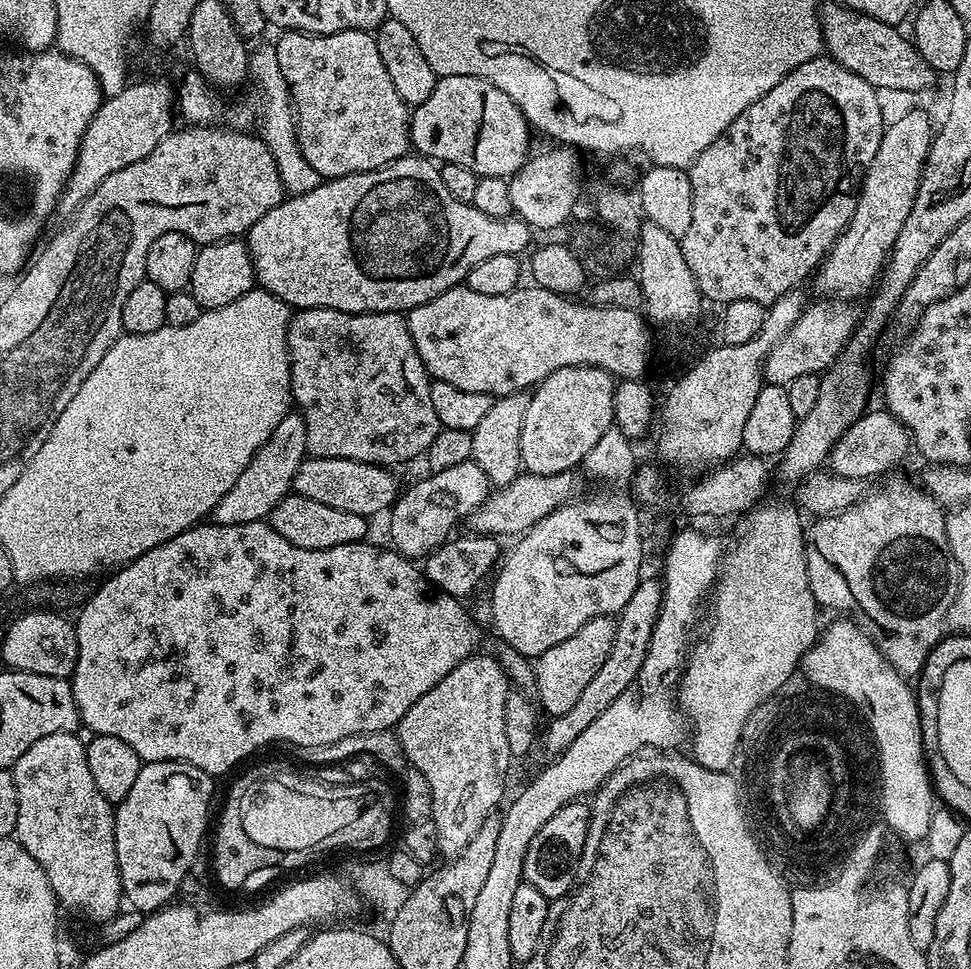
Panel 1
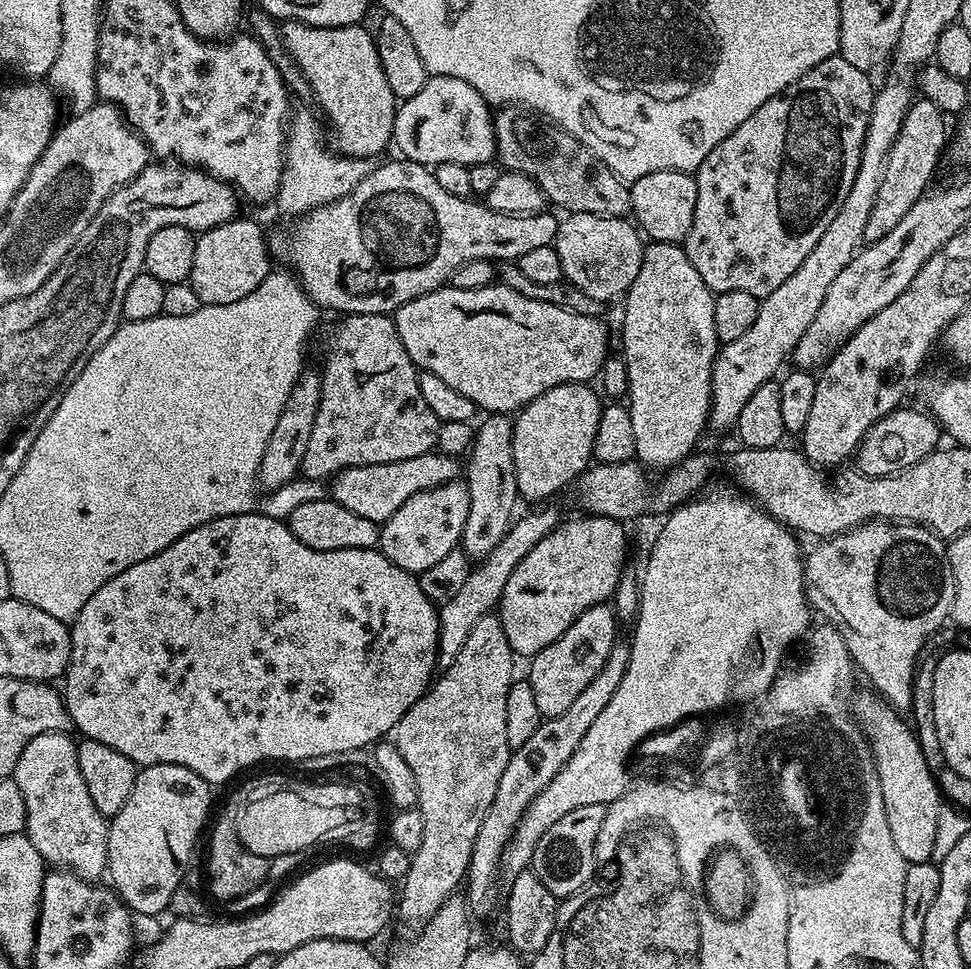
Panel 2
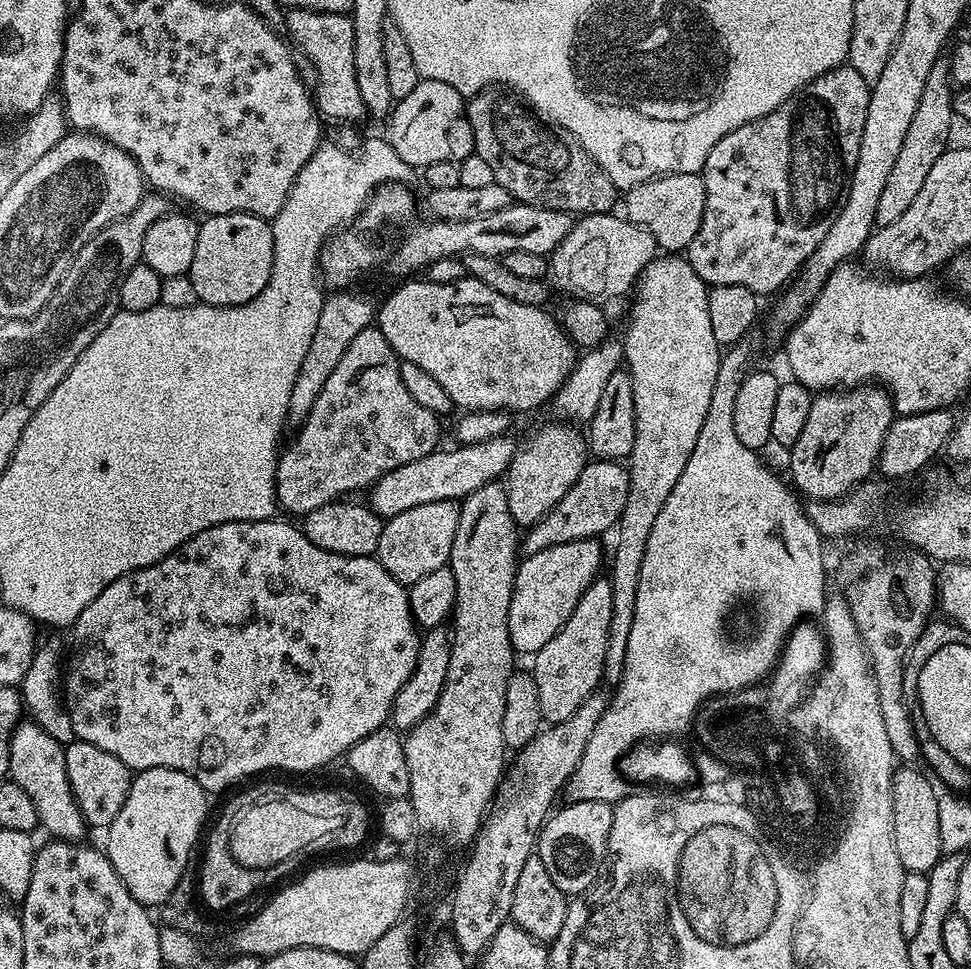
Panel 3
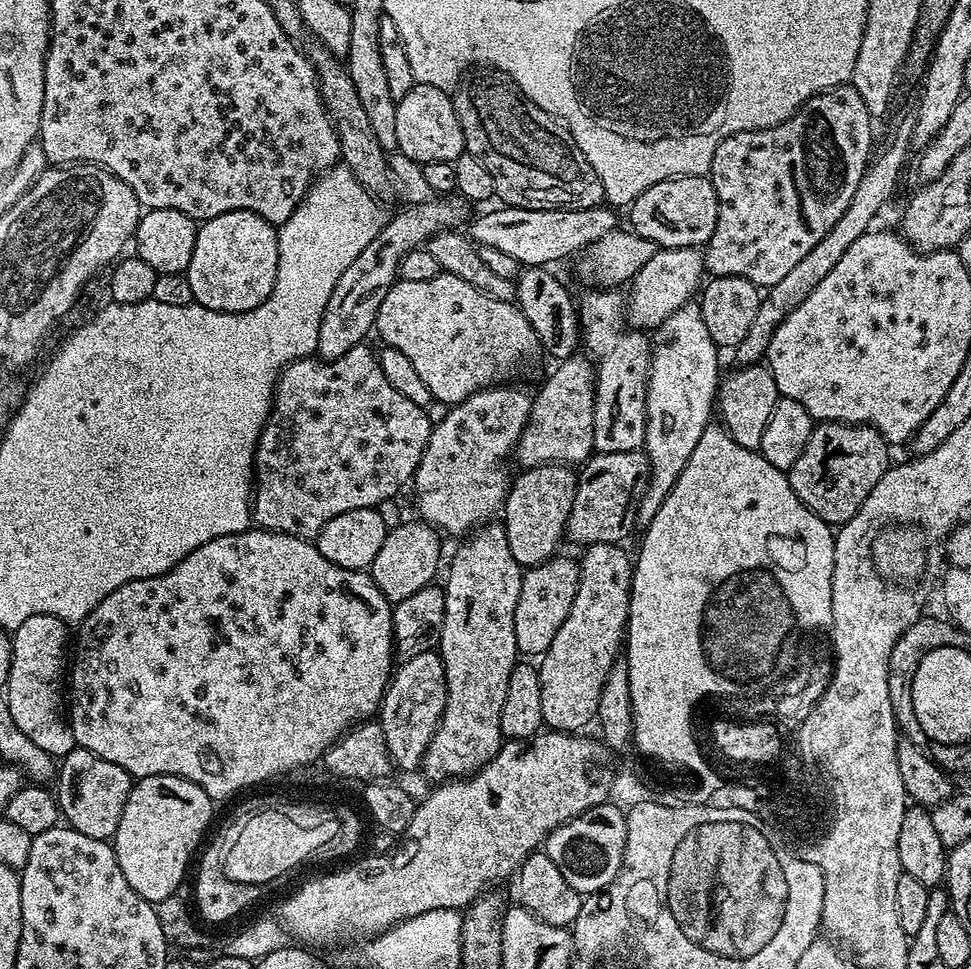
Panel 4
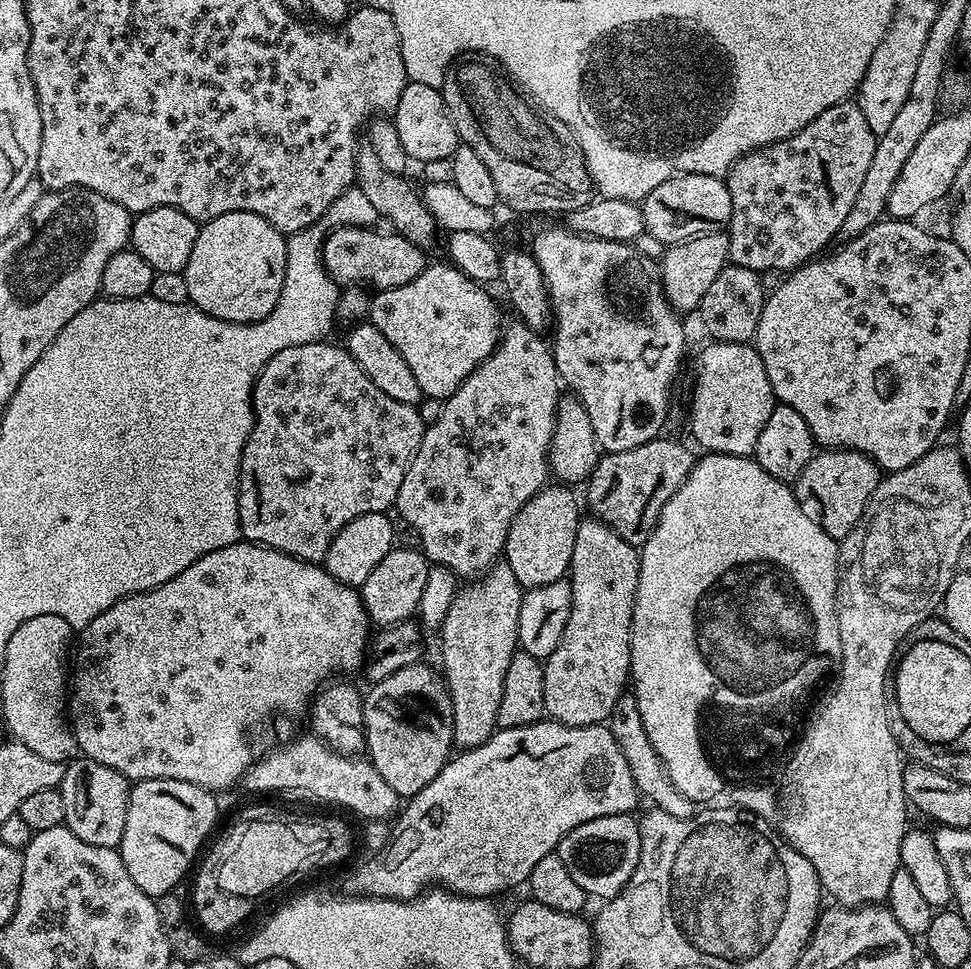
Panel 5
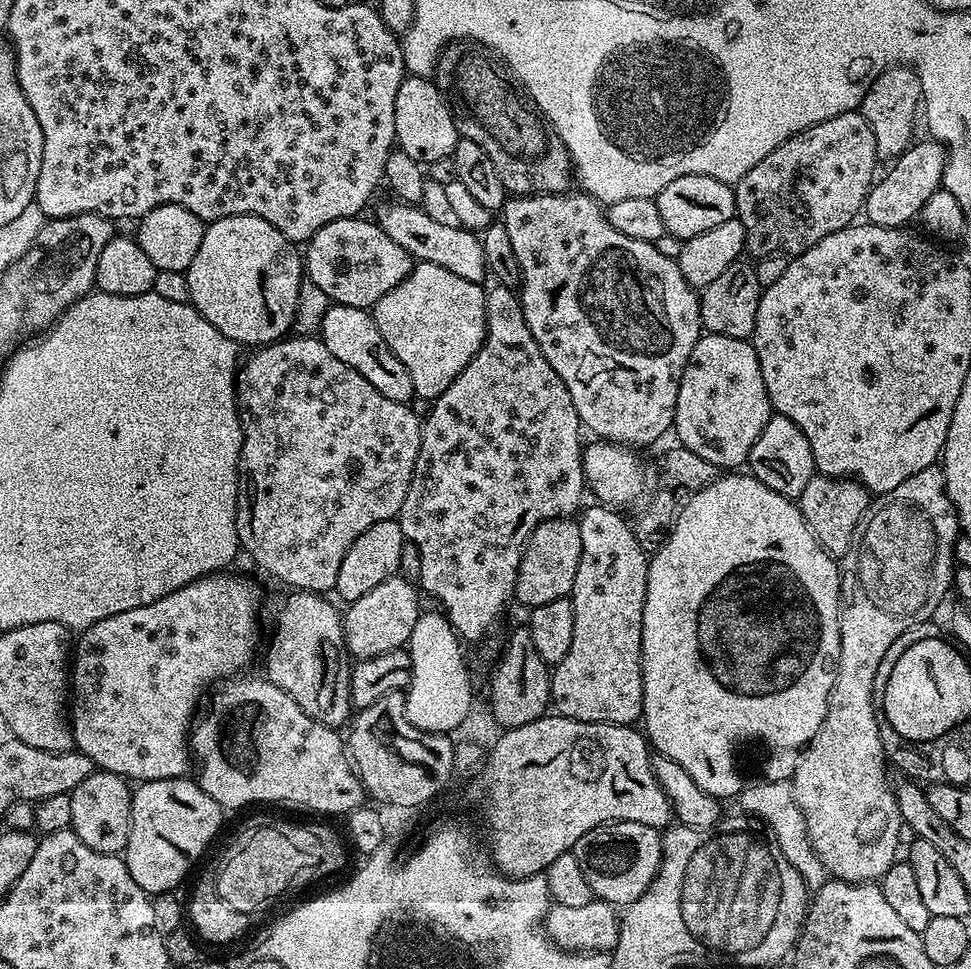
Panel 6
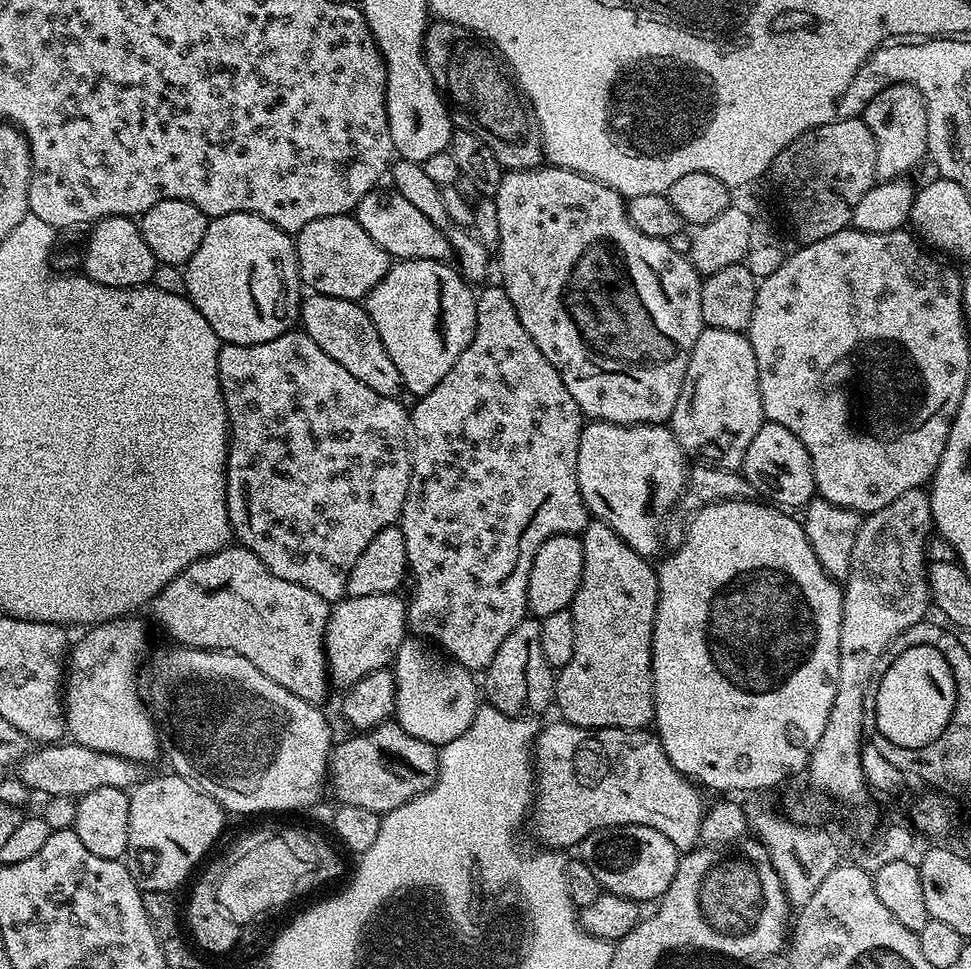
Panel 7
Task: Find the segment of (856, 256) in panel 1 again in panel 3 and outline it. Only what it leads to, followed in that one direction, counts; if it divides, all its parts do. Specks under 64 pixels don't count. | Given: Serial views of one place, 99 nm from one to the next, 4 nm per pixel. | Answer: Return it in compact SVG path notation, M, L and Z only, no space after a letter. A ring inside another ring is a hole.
M941 58L934 62L930 78L926 78L926 90L922 90L922 99L918 101L918 110L910 121L910 130L906 130L906 142L902 142L902 151L894 161L894 170L890 170L890 179L882 189L882 199L878 202L877 225L894 222L904 211L910 210L910 202L922 191L926 174L930 174L934 162L950 147L948 135L952 132L954 121L954 85L950 79L950 64Z

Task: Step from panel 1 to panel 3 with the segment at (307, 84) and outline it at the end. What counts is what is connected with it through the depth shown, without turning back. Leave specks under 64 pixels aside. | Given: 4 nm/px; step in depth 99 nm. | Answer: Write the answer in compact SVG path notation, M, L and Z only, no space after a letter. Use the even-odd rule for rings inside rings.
M289 8L284 13L284 26L287 35L292 35L291 43L300 47L299 51L308 56L317 71L314 87L314 104L328 116L336 120L365 119L366 111L362 93L358 90L358 74L354 68L354 26L351 15L342 12L315 12L305 8Z

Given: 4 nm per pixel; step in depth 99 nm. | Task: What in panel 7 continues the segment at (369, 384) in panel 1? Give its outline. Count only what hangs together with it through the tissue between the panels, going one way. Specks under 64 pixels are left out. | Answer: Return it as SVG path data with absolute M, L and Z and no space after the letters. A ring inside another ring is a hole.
M293 330L284 332L278 338L274 338L270 342L262 342L261 344L224 344L220 349L218 358L216 359L216 369L220 375L220 393L224 399L224 408L228 412L228 423L230 425L230 439L228 441L228 522L232 525L232 535L243 547L249 548L263 564L267 566L278 578L282 578L286 582L294 582L298 586L306 586L306 590L314 590L314 594L318 594L324 600L329 602L339 602L345 599L348 590L348 579L350 578L350 570L354 570L354 562L358 562L358 557L362 555L362 550L366 550L366 546L370 546L370 542L374 539L374 534L378 534L382 530L393 527L399 521L404 503L406 502L406 494L410 486L410 478L412 477L412 453L410 451L410 412L407 407L403 408L401 402L395 396L383 396L370 390L370 386L366 386L366 382L358 382L358 378L354 378L354 374L350 374L350 370L346 370L342 366L338 366L338 362L334 362L334 358L330 358L330 354L325 354L318 342L314 342L302 330Z

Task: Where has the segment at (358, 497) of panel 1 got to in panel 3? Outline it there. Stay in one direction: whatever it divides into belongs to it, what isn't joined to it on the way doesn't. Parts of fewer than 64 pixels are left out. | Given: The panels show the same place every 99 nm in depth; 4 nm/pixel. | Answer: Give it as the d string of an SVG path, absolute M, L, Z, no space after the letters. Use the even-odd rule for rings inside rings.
M505 434L481 444L460 444L449 452L437 450L426 454L426 458L418 458L418 462L406 462L406 466L398 466L398 470L382 474L370 489L372 511L381 518L387 518L430 502L463 501L465 496L478 490L478 486L499 481L507 473L518 447L517 441L510 437Z

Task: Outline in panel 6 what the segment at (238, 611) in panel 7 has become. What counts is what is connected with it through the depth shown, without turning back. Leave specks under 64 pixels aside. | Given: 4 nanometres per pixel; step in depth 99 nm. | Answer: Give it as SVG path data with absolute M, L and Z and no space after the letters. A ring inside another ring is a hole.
M292 590L287 593L289 596L280 604L276 612L276 625L272 628L272 637L268 640L268 649L263 649L264 668L266 679L274 686L286 690L302 710L310 718L322 722L327 728L343 729L349 723L354 709L350 698L350 674L352 664L348 649L344 647L344 625L342 623L342 612L338 607L328 601L323 595L315 592L302 592Z

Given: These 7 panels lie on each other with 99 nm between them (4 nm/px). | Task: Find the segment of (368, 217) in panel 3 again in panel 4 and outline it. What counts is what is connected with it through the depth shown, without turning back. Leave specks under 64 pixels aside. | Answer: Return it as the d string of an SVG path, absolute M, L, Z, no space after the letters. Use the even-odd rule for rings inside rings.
M608 206L551 208L550 210L499 207L471 221L471 239L480 248L494 246L494 250L502 250L502 254L510 254L510 258L518 258L521 266L548 266L551 265L551 260L564 260L572 255L575 257L588 245L618 228L616 216L612 213L615 211Z

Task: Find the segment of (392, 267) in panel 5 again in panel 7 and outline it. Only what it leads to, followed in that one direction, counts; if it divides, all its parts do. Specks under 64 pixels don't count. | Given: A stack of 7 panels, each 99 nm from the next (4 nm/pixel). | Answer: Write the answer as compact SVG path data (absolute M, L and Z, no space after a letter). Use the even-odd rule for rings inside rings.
M355 215L327 216L326 218L314 218L314 222L306 222L300 232L295 233L296 261L300 267L300 283L309 293L330 298L342 298L343 300L363 301L382 282L382 278L390 267L390 257L366 230L362 230Z

